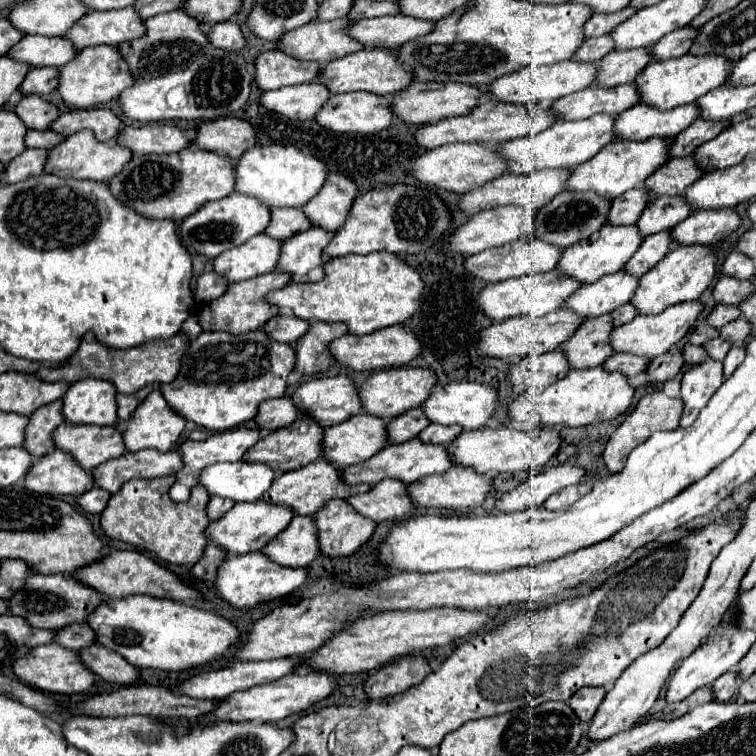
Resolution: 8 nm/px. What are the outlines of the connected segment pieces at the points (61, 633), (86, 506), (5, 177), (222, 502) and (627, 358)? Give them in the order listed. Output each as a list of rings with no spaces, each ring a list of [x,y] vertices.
[[[69,625],[55,633],[55,643],[59,643],[65,649],[79,651],[81,647],[95,643],[95,633],[89,631],[87,625]]]
[[[93,487],[91,491],[87,491],[87,493],[83,493],[81,497],[77,497],[77,505],[79,505],[85,513],[89,513],[89,515],[99,515],[99,513],[105,509],[109,497],[111,497],[111,495],[109,495],[107,491],[103,491],[103,489],[99,489],[99,487]]]
[[[25,149],[21,155],[17,155],[17,159],[11,159],[9,165],[1,171],[1,183],[19,183],[29,177],[41,175],[45,159],[45,149]]]
[[[211,497],[211,501],[207,503],[207,517],[211,521],[223,517],[229,509],[233,507],[233,503],[229,499],[223,499],[223,497]]]
[[[615,353],[605,363],[601,363],[601,367],[605,367],[605,371],[621,373],[625,377],[635,377],[635,375],[639,375],[639,373],[645,371],[647,363],[649,363],[649,359],[643,359],[643,357],[637,357],[637,355]]]

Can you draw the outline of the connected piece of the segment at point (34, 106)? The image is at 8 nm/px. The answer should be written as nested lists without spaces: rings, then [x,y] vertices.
[[[27,95],[23,97],[17,107],[15,107],[17,117],[25,123],[27,129],[47,129],[51,125],[53,119],[57,119],[59,111],[55,109],[55,105],[43,101],[37,95]]]

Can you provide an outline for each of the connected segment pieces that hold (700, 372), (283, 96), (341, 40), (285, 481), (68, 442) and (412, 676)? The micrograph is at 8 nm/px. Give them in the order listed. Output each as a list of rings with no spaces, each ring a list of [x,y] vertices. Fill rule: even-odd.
[[[705,359],[703,363],[689,369],[681,379],[681,399],[685,403],[681,427],[693,425],[699,411],[707,405],[711,395],[723,383],[723,363]]]
[[[321,83],[289,85],[275,91],[265,91],[259,101],[267,111],[275,111],[293,121],[307,121],[321,109],[321,103],[329,99],[329,91]]]
[[[349,19],[313,21],[301,25],[297,31],[289,31],[285,39],[277,41],[277,49],[301,61],[317,61],[321,65],[341,59],[343,55],[363,49],[361,43],[345,35]]]
[[[317,459],[317,461],[313,461],[301,469],[281,473],[273,481],[271,489],[263,495],[263,499],[273,503],[273,505],[287,505],[291,511],[295,511],[295,515],[313,515],[329,499],[337,499],[337,497],[347,499],[349,489],[351,487],[339,479],[339,471],[331,463],[327,463],[325,459]]]
[[[61,423],[51,439],[57,449],[67,451],[75,463],[87,471],[125,453],[123,439],[115,427]]]
[[[403,657],[369,675],[365,683],[365,693],[369,695],[369,699],[397,695],[421,683],[429,673],[431,673],[429,661],[419,661],[419,657]]]

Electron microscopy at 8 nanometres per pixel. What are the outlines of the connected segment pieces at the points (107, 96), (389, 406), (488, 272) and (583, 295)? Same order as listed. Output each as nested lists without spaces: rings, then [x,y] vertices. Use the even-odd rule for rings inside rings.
[[[101,45],[101,47],[85,47],[77,53],[77,59],[71,59],[65,67],[57,73],[57,93],[65,105],[75,109],[89,109],[103,103],[109,103],[119,97],[119,93],[133,85],[133,77],[129,73],[127,63],[121,59],[115,47]]]
[[[401,367],[401,369],[387,369],[373,373],[365,383],[359,385],[359,399],[365,413],[381,417],[385,421],[401,415],[403,411],[409,411],[413,407],[419,407],[427,397],[429,389],[435,385],[435,375],[429,369],[413,369],[413,367]]]
[[[535,239],[533,243],[527,241],[513,241],[507,243],[503,247],[495,247],[495,249],[485,249],[477,255],[471,255],[465,259],[463,267],[465,273],[477,277],[477,279],[485,279],[485,283],[495,283],[495,281],[505,281],[511,277],[521,277],[521,275],[529,275],[529,273],[545,273],[545,271],[553,271],[557,261],[561,257],[561,249],[547,245],[539,239]]]
[[[621,271],[605,275],[595,283],[581,285],[573,295],[565,299],[563,309],[569,309],[583,317],[599,317],[611,313],[619,305],[629,303],[635,287],[637,277],[631,277]]]

